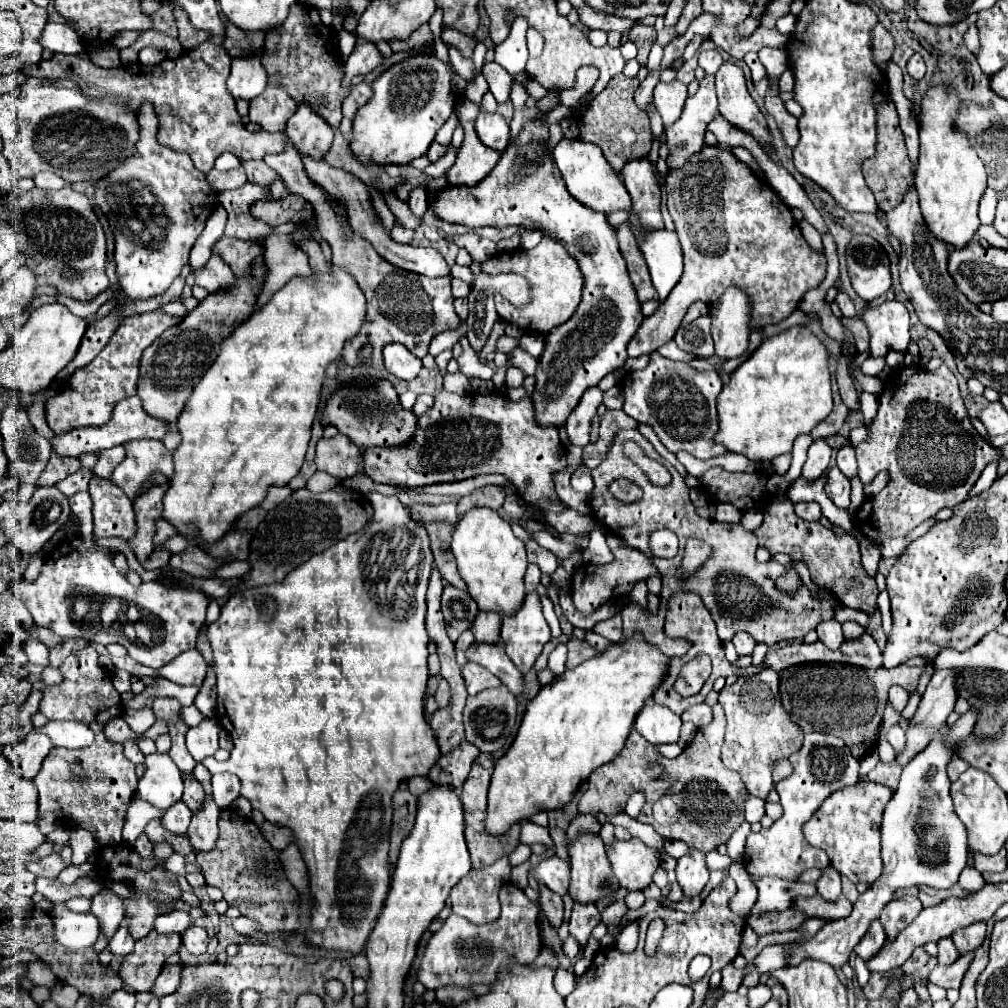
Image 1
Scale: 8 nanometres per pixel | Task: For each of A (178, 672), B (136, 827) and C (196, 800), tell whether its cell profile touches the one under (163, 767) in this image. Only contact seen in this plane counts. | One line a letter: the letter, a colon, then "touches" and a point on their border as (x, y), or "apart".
A: apart
B: touches (149, 801)
C: touches (183, 786)

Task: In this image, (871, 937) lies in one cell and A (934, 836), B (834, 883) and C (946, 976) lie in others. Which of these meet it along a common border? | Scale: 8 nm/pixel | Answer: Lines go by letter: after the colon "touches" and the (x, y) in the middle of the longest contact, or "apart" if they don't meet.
A: touches (864, 933)
B: apart
C: apart

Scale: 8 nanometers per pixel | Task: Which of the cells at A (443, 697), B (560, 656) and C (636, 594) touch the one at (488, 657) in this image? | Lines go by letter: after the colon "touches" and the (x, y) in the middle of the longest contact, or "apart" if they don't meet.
A: apart
B: apart
C: apart

